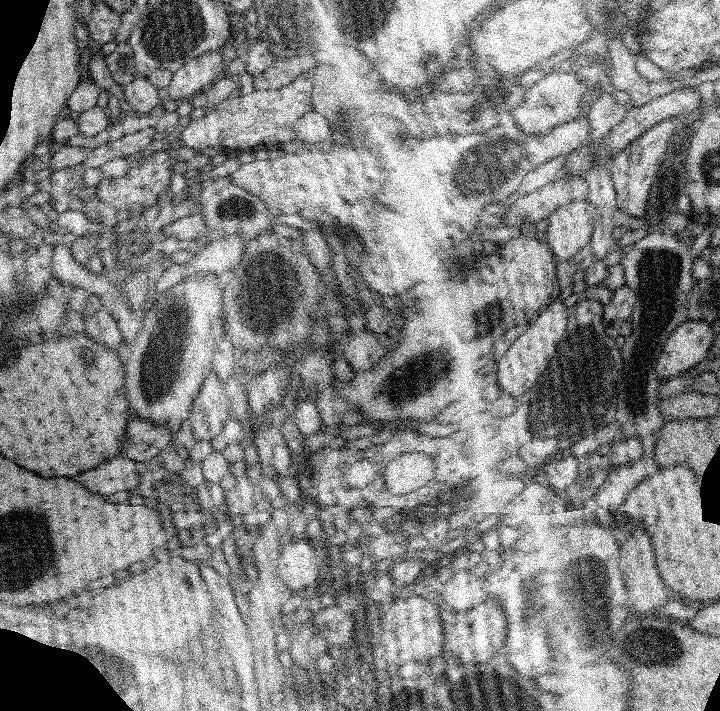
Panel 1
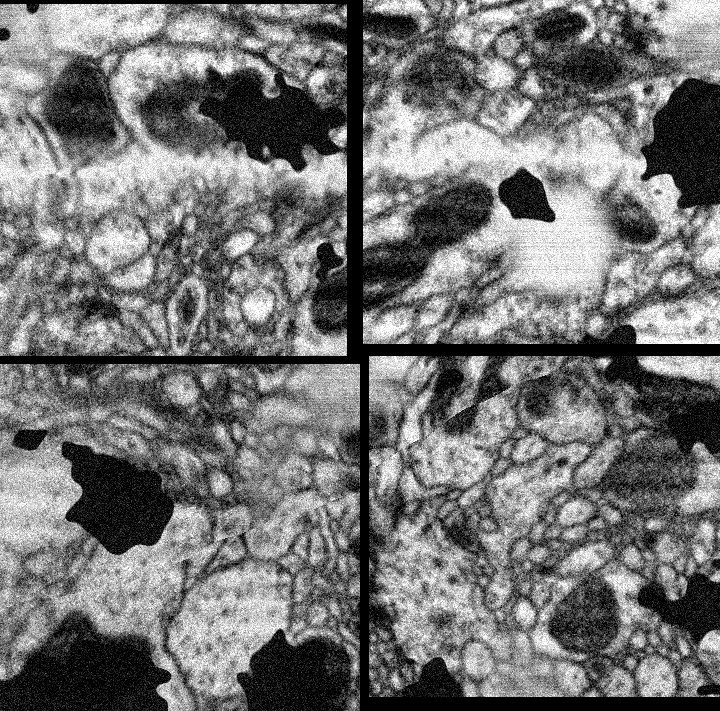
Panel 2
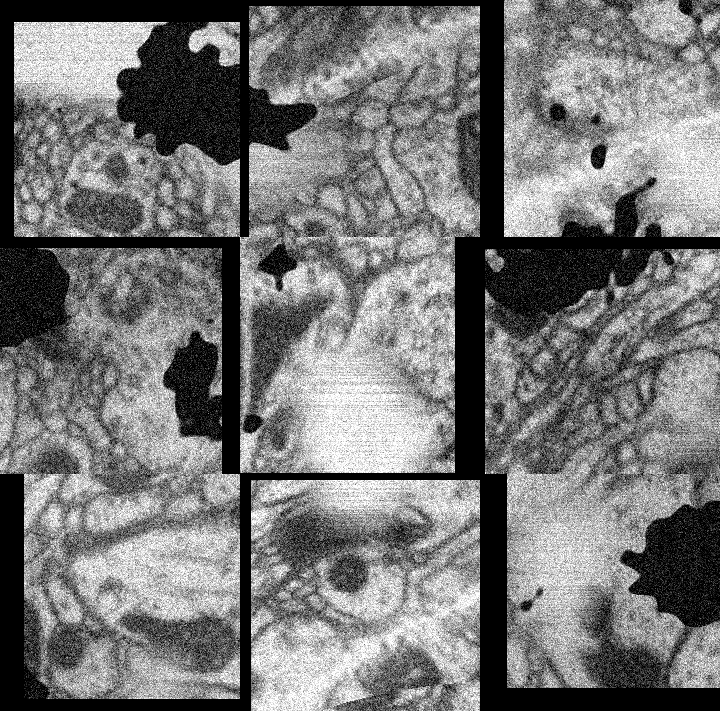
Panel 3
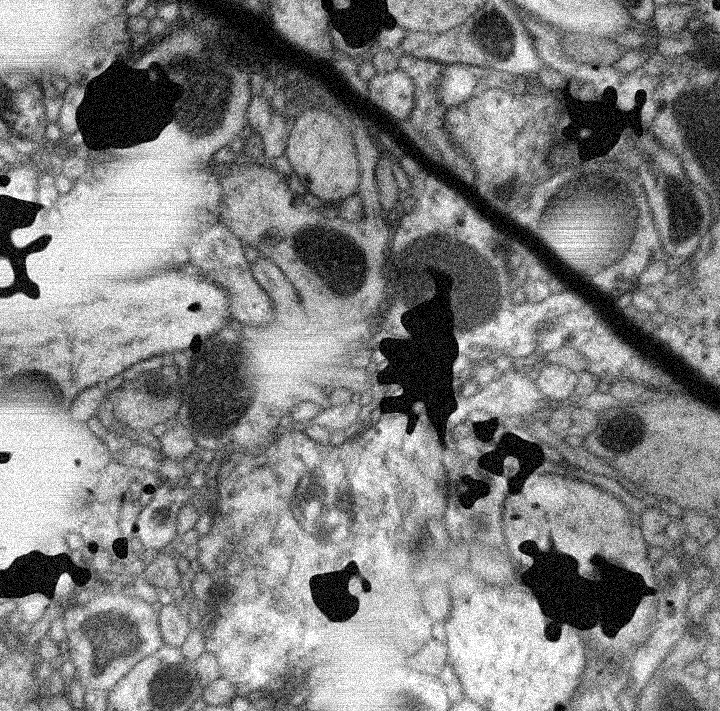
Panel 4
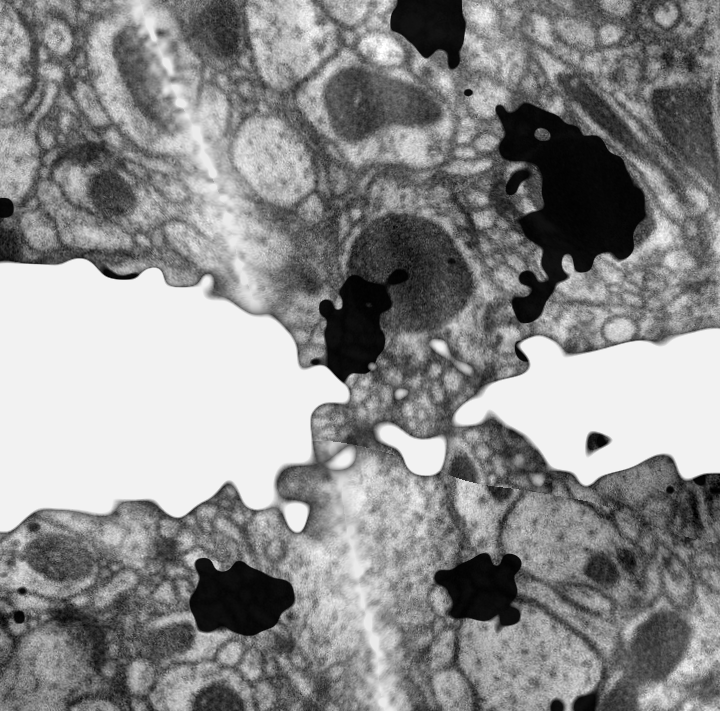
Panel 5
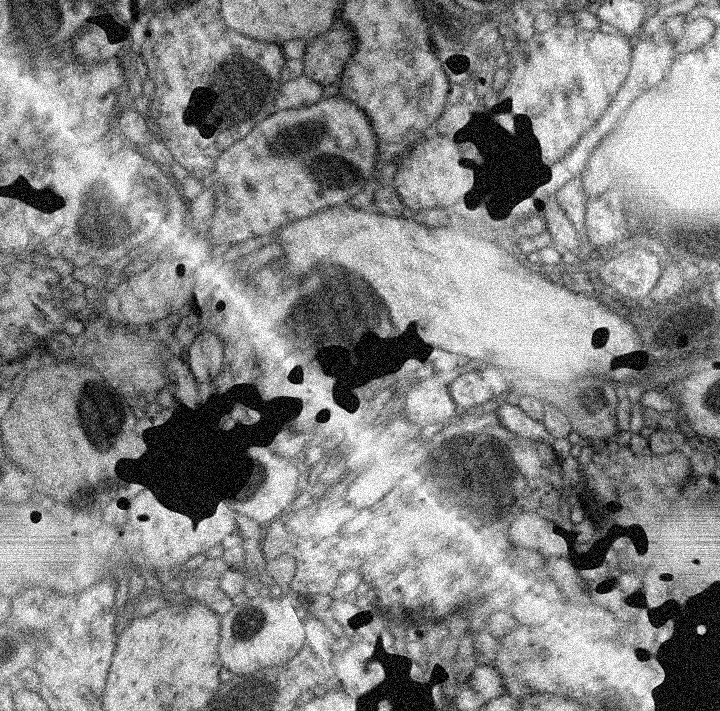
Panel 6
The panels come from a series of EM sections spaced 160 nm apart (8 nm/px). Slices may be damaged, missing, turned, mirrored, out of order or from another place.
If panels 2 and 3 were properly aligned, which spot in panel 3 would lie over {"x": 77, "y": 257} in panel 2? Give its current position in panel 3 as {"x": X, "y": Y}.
{"x": 612, "y": 14}

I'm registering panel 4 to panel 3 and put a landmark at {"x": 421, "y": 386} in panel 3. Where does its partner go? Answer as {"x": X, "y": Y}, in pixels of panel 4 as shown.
{"x": 536, "y": 199}

